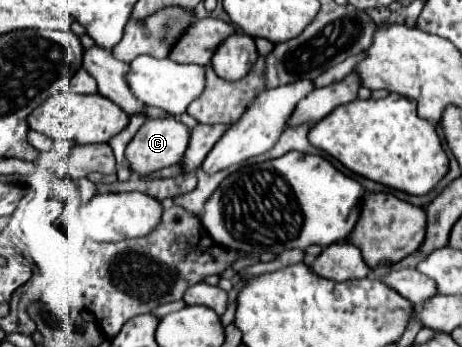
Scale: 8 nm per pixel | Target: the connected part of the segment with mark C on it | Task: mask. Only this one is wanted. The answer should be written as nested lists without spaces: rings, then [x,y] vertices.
[[[177,117],[171,119],[147,119],[143,127],[137,131],[137,135],[131,139],[131,143],[125,149],[125,161],[129,163],[129,169],[137,177],[145,177],[149,173],[155,173],[159,169],[171,167],[183,159],[183,153],[189,145],[191,129],[185,127]]]

